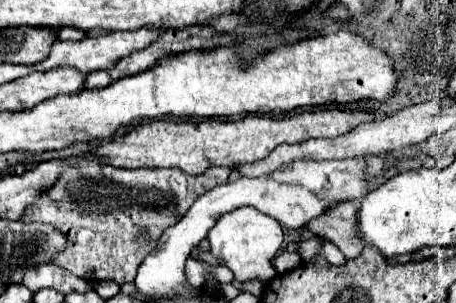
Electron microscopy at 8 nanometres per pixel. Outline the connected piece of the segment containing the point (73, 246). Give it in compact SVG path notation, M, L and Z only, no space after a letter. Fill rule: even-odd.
M83 158L77 168L65 170L63 178L59 178L45 198L39 198L39 202L35 202L35 206L31 206L21 220L47 222L67 234L67 250L63 250L53 264L83 280L91 280L95 270L95 274L111 274L97 276L97 280L115 280L117 284L125 284L135 280L139 264L155 248L155 242L165 226L179 222L199 196L219 184L225 184L229 174L227 166L191 176L175 168L127 170ZM141 230L151 234L151 240L145 244L137 244L137 234Z

